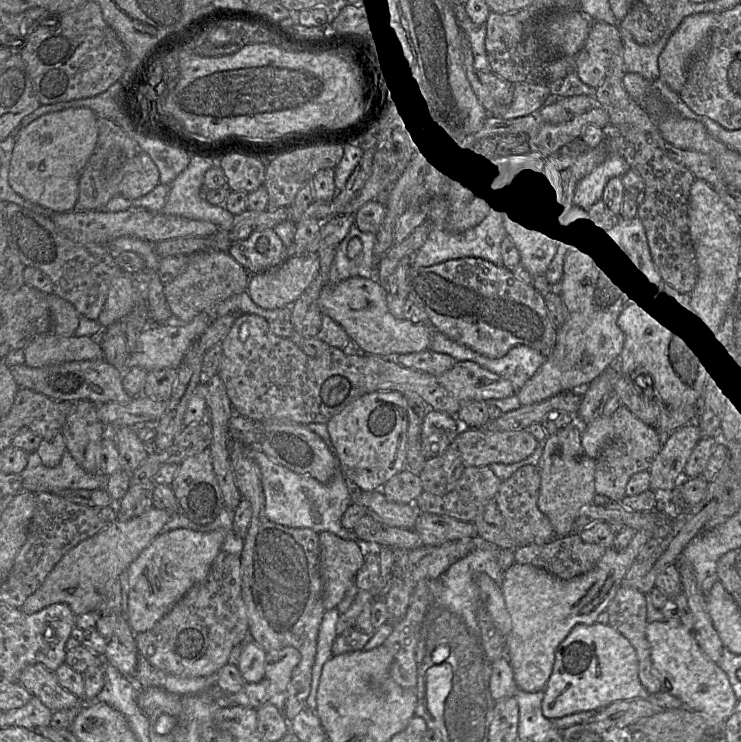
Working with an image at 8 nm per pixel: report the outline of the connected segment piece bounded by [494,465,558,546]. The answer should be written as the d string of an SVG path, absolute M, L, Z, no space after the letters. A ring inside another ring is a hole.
M527 465L519 468L507 480L501 481L494 499L500 513L505 519L506 530L518 546L531 544L543 545L556 537L550 520L537 506L540 489L540 473L537 466Z

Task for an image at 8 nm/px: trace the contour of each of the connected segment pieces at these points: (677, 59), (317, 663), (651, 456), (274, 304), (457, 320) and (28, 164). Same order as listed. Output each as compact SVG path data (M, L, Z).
M702 12L686 16L668 39L658 57L659 79L679 94L685 85L691 57L716 27L720 13Z
M336 609L325 610L322 622L319 628L316 645L316 655L311 670L310 692L305 700L306 708L315 711L316 708L316 693L321 675L321 670L325 662L332 656L332 644L336 635L336 622L339 618L339 613Z
M620 405L610 416L612 432L599 456L595 459L595 493L620 502L625 496L630 477L641 471L649 471L659 453L663 437L658 431L636 418L626 407Z
M317 253L296 254L292 257L287 257L274 268L249 276L245 291L257 306L266 310L291 306L316 278L319 267L320 262Z
M481 258L448 260L433 266L410 268L406 284L408 297L427 315L434 331L490 359L505 356L515 346L527 346L547 358L556 342L556 332L548 318L543 297L531 285L514 278L511 271Z
M86 107L44 114L18 130L10 162L8 181L24 199L57 213L74 209L79 179L98 137L97 115Z

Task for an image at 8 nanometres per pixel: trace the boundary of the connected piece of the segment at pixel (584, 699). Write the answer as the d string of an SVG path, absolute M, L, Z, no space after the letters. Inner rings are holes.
M577 625L558 645L551 675L544 689L542 714L549 720L574 713L597 712L612 703L644 699L662 710L685 708L683 702L660 691L650 694L638 677L638 659L631 643L610 625Z

